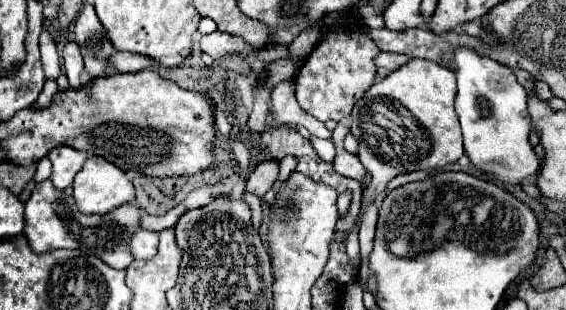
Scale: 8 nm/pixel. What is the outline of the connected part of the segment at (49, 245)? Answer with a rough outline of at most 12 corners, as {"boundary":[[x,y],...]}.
{"boundary":[[51,180],[25,202],[37,254],[71,248],[119,270],[141,218],[133,202],[105,216],[77,210]]}

